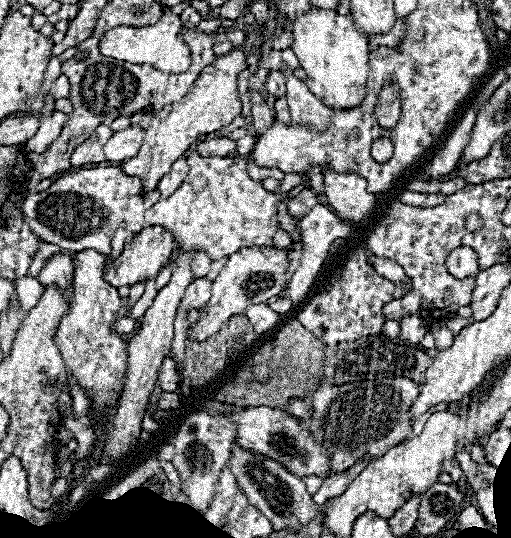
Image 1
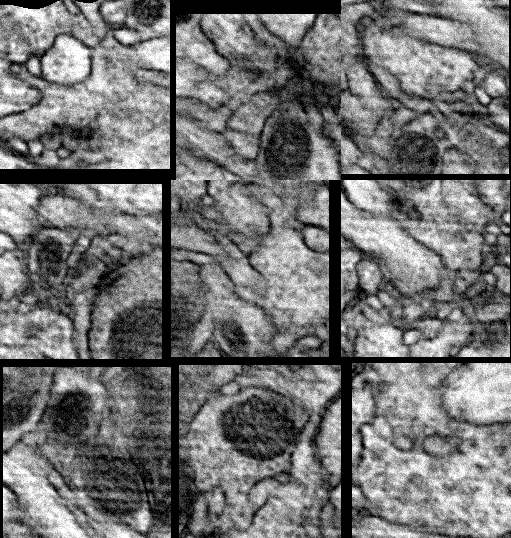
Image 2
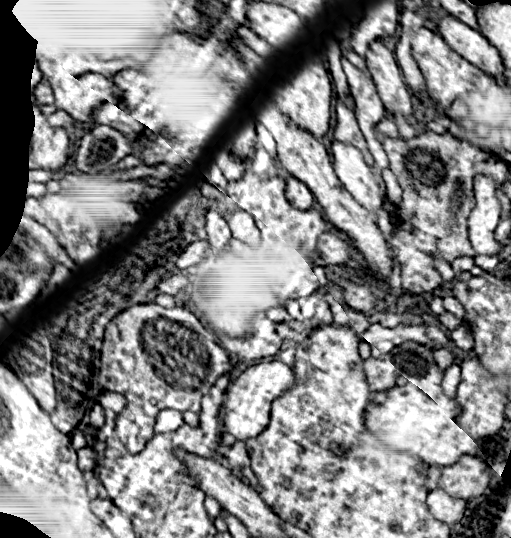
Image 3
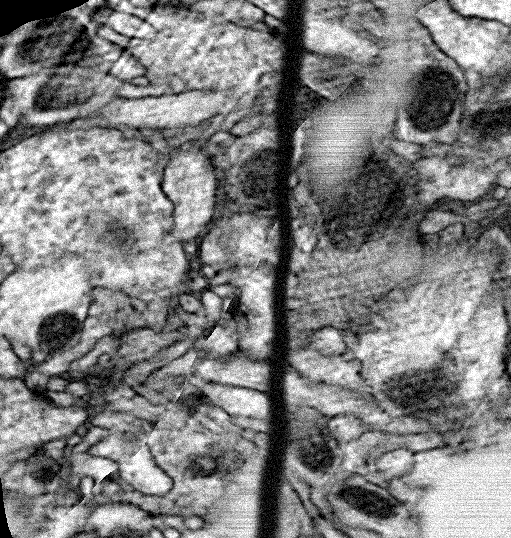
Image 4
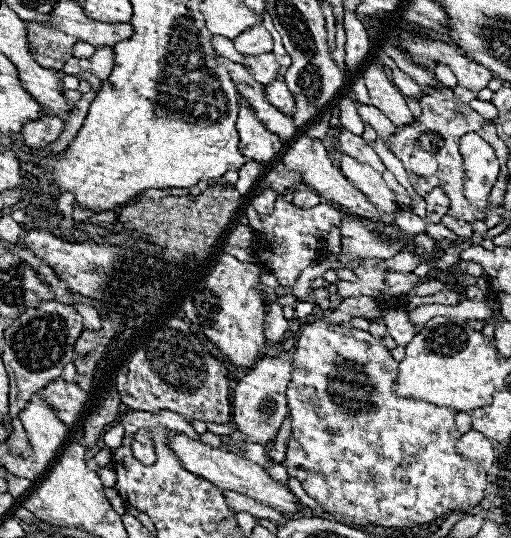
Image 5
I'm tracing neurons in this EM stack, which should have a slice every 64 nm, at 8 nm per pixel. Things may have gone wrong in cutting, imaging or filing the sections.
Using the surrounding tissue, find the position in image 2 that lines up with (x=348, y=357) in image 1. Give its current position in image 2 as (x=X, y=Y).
(x=164, y=461)

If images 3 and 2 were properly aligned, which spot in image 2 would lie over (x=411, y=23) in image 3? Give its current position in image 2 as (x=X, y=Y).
(x=373, y=37)

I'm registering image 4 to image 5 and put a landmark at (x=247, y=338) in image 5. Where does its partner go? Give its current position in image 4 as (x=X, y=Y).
(x=228, y=229)

